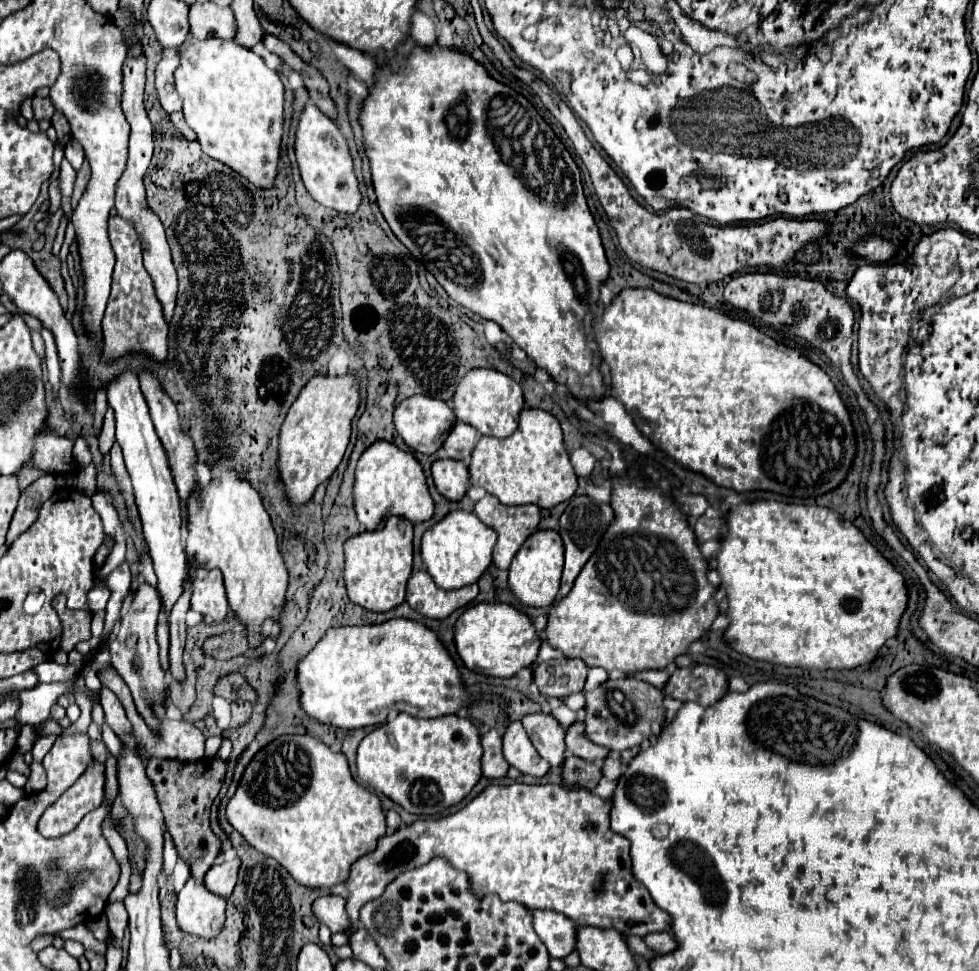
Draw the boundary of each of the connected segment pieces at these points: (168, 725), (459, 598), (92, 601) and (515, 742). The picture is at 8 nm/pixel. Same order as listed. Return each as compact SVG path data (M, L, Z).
M110 668L110 670L100 670L100 672L98 672L98 678L100 678L100 682L102 682L104 686L108 686L108 688L120 698L120 702L122 702L122 706L124 706L124 710L126 710L126 718L132 722L132 734L134 734L134 738L138 740L140 750L142 750L148 758L158 756L158 758L168 758L168 760L178 760L178 762L194 762L194 760L202 760L202 758L204 758L204 736L202 736L202 732L200 732L194 724L184 722L184 720L170 720L170 718L166 716L166 710L162 708L162 704L154 702L152 712L154 712L154 716L156 716L158 722L160 722L158 730L154 732L154 730L146 724L146 720L142 720L142 716L138 714L136 704L134 704L134 698L132 698L132 692L130 692L130 688L126 686L126 682L122 680L122 676L118 676L116 670L112 670L112 668Z
M426 570L414 572L406 586L408 604L428 618L446 618L456 608L466 606L478 596L478 584L470 584L458 590L442 590L434 584L432 576Z
M92 588L88 592L88 608L92 614L100 612L106 608L106 602L110 598L110 590L108 588Z
M520 722L508 724L508 728L502 736L502 750L504 750L504 758L508 760L508 764L514 766L516 770L520 770L522 774L544 776L550 768L550 764L546 764L546 760L542 760L538 756L536 748L532 746L532 742Z

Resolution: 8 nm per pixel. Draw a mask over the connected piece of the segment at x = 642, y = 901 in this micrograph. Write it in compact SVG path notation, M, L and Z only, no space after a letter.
M510 784L510 786L486 786L470 804L466 804L462 810L458 810L456 814L450 814L450 816L444 816L444 818L438 818L438 820L416 820L408 826L402 826L398 828L396 832L392 834L386 834L378 840L378 846L376 850L364 854L362 858L358 858L352 868L350 868L350 876L348 880L344 882L346 890L348 890L348 896L346 896L346 912L350 916L350 922L352 922L352 928L350 930L344 930L344 932L336 932L332 934L332 944L334 946L342 946L342 944L348 944L348 938L350 938L350 932L354 928L358 928L358 910L368 902L368 900L374 900L378 896L382 896L382 892L386 890L386 886L398 876L402 874L404 870L414 870L422 864L428 864L432 858L444 858L448 860L456 870L464 872L468 876L468 882L470 882L470 892L476 894L476 896L488 896L488 894L498 894L504 902L518 902L518 904L524 904L528 910L536 910L536 908L548 908L548 910L556 910L556 912L562 912L564 916L568 916L574 924L578 926L598 926L598 928L614 928L622 934L636 934L636 936L646 936L650 932L664 932L670 928L670 916L660 910L658 906L654 906L648 890L640 884L640 890L638 890L638 880L634 880L632 872L630 872L630 854L628 854L628 848L630 848L630 842L612 832L610 830L610 818L606 822L606 800L600 800L598 796L586 792L586 790L568 790L564 786L558 786L558 784L546 784L546 786L528 786L528 784Z

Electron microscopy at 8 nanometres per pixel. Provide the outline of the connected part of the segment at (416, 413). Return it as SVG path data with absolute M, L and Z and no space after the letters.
M410 396L402 400L402 404L398 404L398 408L394 410L396 432L406 442L408 448L422 454L434 454L446 440L446 434L452 430L454 422L456 422L456 416L452 408L446 402L430 396Z

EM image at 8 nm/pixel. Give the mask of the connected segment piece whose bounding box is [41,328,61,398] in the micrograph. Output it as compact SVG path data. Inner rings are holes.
M42 329L41 336L45 342L45 353L46 353L46 365L48 369L48 380L53 385L53 392L55 397L58 396L58 391L61 385L61 368L55 344L54 337L49 330Z

